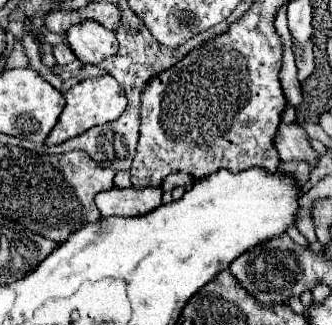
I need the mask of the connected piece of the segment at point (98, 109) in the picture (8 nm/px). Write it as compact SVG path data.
M103 75L103 77L93 77L93 79L85 79L81 83L77 83L75 87L71 87L67 93L65 93L65 99L67 99L67 105L57 121L57 125L53 127L51 135L47 137L45 145L47 147L53 147L53 145L59 145L67 139L73 139L81 133L85 133L87 129L95 127L95 125L103 125L103 123L109 123L109 121L115 121L123 115L123 111L127 109L127 97L125 97L125 91L123 87L115 81L115 77L111 75Z

